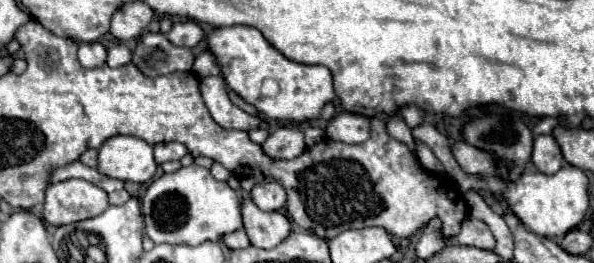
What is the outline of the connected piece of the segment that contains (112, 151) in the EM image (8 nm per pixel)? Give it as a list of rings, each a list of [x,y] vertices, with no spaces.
[[[113,136],[99,150],[97,170],[117,180],[143,184],[151,180],[157,170],[153,160],[153,146],[135,136]]]

